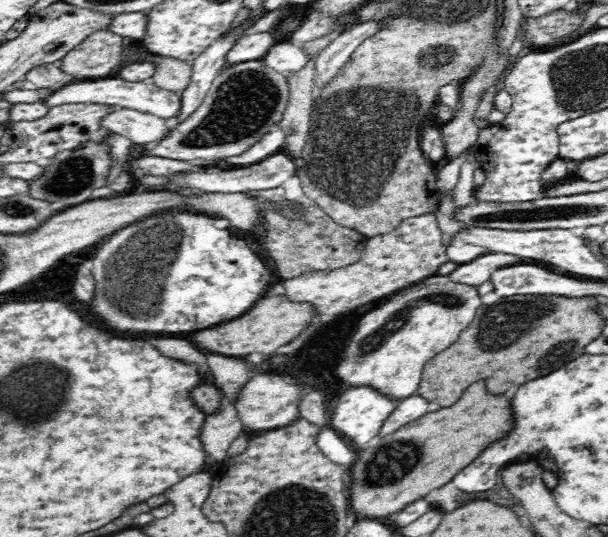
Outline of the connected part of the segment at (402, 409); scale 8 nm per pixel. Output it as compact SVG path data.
M413 395L401 400L397 405L397 409L383 423L381 429L379 429L380 433L377 436L385 437L391 435L391 433L394 433L406 423L419 419L419 417L429 411L427 405L427 400L419 395Z

